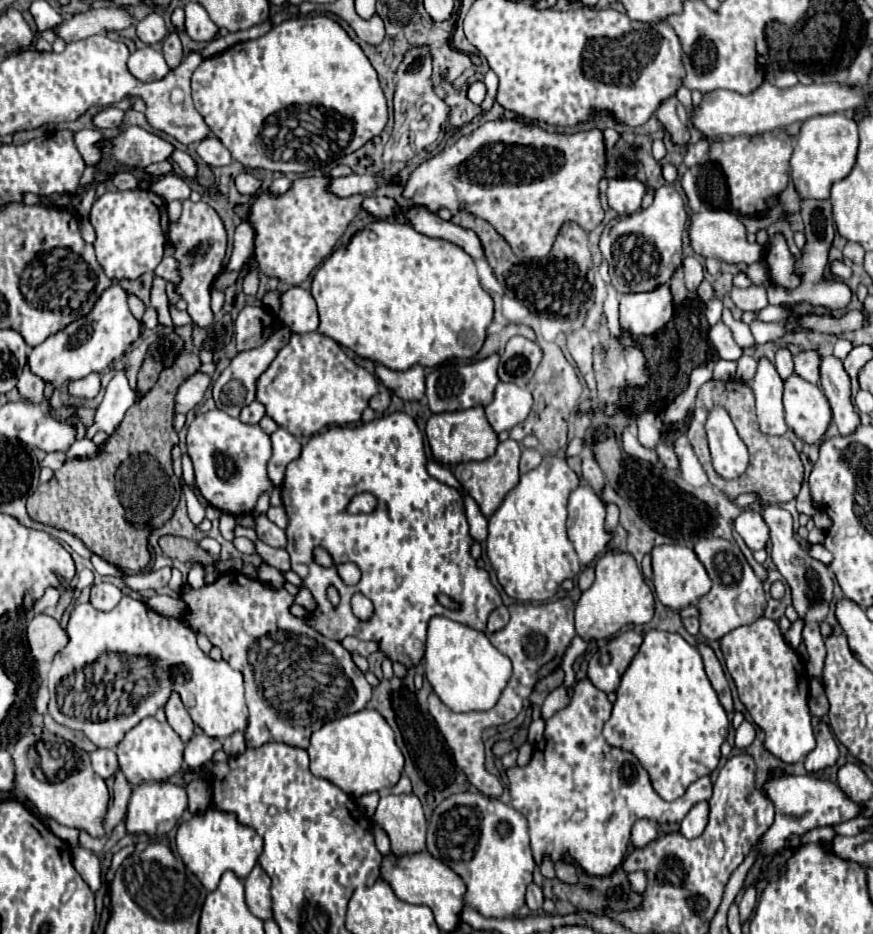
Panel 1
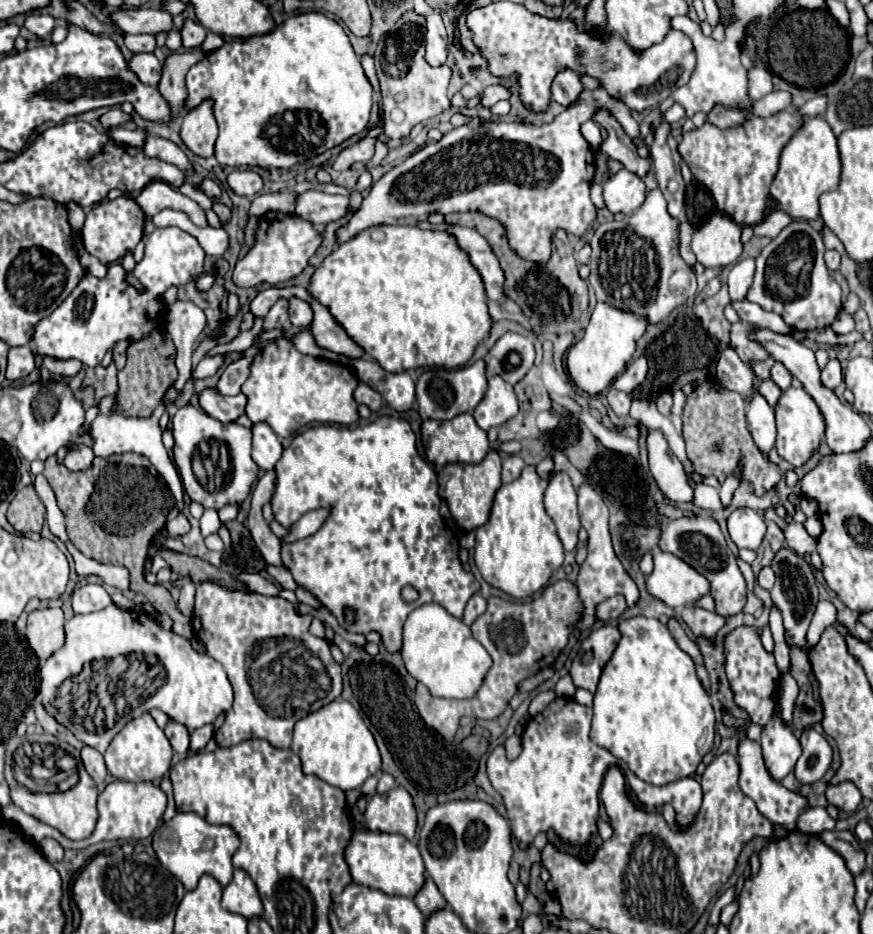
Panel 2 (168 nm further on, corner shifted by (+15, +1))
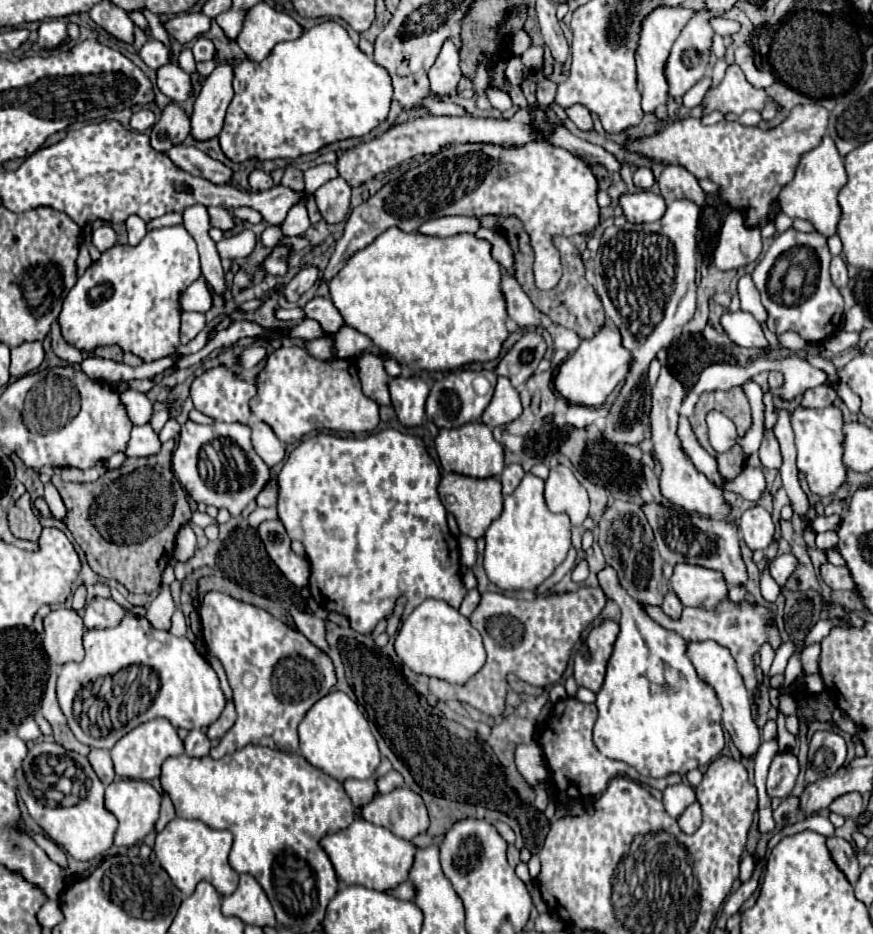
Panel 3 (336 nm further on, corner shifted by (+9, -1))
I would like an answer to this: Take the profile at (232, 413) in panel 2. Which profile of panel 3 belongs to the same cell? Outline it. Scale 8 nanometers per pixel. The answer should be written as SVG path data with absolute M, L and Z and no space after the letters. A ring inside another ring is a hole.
M218 365L218 367L212 367L208 371L204 371L202 375L198 375L192 385L190 385L190 399L194 403L194 407L216 419L216 421L238 421L238 423L248 423L250 419L250 407L248 407L248 401L256 395L256 383L248 383L244 379L240 379L236 373L232 373L228 367L224 365Z

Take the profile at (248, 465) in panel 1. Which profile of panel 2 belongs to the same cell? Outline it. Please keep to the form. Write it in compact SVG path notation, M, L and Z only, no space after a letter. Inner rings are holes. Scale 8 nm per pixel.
M180 407L178 413L172 419L172 433L174 433L174 465L180 473L184 491L190 495L192 501L200 503L202 507L210 507L210 509L222 509L224 505L232 503L242 503L250 491L252 485L258 477L258 465L252 461L252 431L238 425L238 423L220 423L218 419L210 417L206 411L202 411L200 407Z

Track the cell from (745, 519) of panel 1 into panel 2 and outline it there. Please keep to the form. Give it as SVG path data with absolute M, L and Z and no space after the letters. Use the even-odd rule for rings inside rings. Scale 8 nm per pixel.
M742 507L730 513L728 533L738 549L758 549L766 533L766 525L754 509Z

